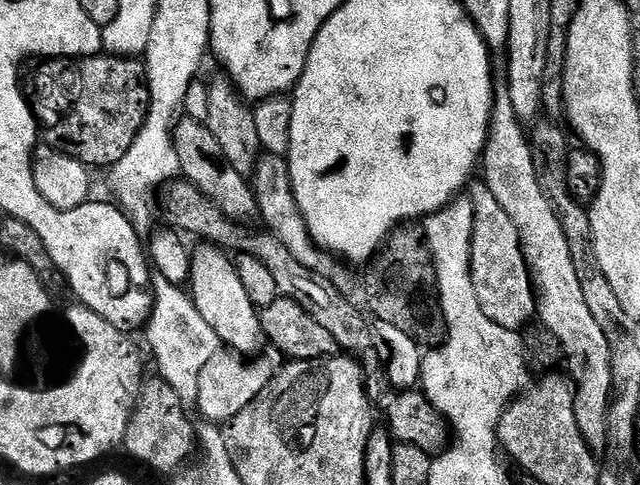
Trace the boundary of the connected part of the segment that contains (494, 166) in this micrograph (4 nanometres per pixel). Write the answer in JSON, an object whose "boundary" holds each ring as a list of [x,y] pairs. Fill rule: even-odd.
{"boundary":[[[505,88],[498,89],[493,100],[493,114],[489,118],[489,138],[485,141],[483,170],[484,166],[483,185],[489,189],[491,196],[495,196],[495,200],[499,200],[503,212],[511,216],[511,221],[515,223],[515,228],[519,232],[521,251],[529,266],[529,276],[533,279],[533,289],[537,299],[536,317],[540,325],[555,332],[555,336],[561,341],[563,362],[564,365],[569,365],[567,374],[573,387],[575,424],[590,447],[604,447],[609,401],[613,399],[611,348],[607,344],[607,336],[603,336],[603,328],[599,328],[595,316],[591,316],[587,308],[587,299],[583,297],[583,288],[579,285],[579,275],[575,273],[575,264],[571,261],[571,248],[567,248],[567,236],[563,236],[563,224],[559,224],[559,216],[553,211],[553,206],[547,200],[547,196],[543,196],[543,188],[539,188],[533,149],[527,137],[526,127],[515,114],[511,96]]]}

